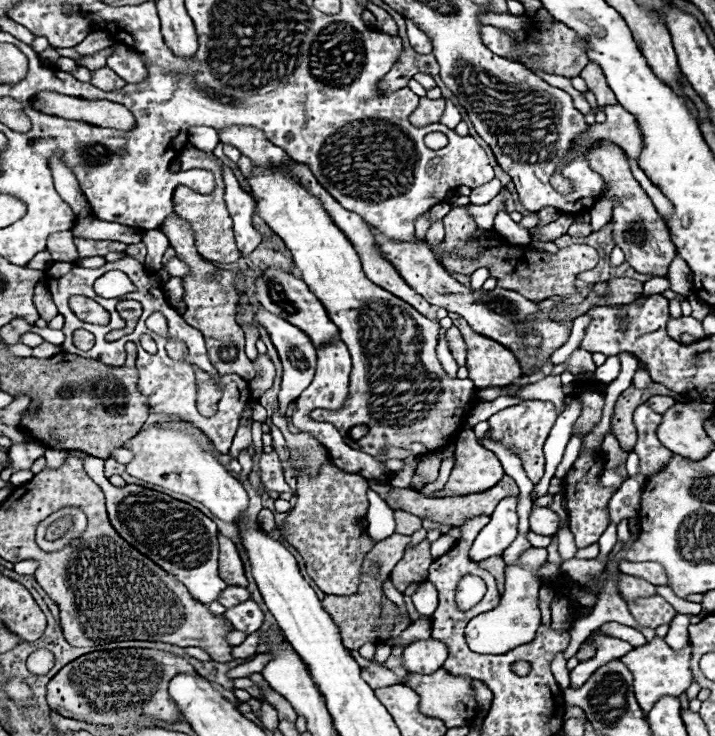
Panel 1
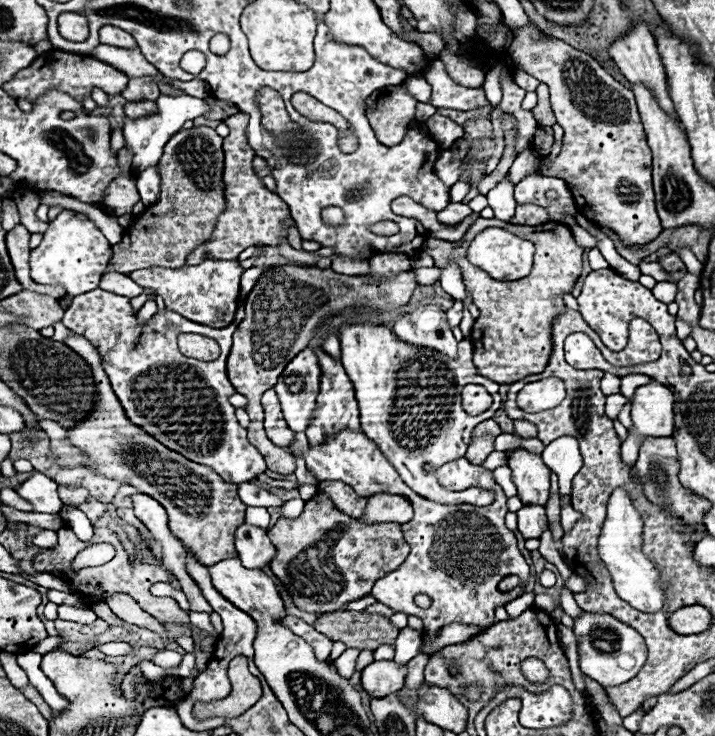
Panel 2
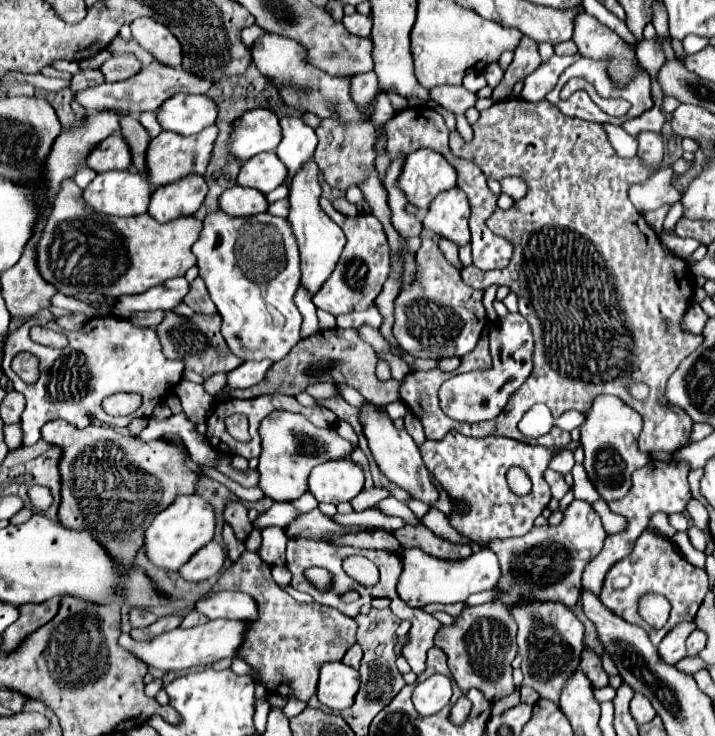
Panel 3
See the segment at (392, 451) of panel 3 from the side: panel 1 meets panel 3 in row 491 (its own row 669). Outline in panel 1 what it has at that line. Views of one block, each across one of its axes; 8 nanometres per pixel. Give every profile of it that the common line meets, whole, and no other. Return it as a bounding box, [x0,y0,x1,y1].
[400,638,448,674]

